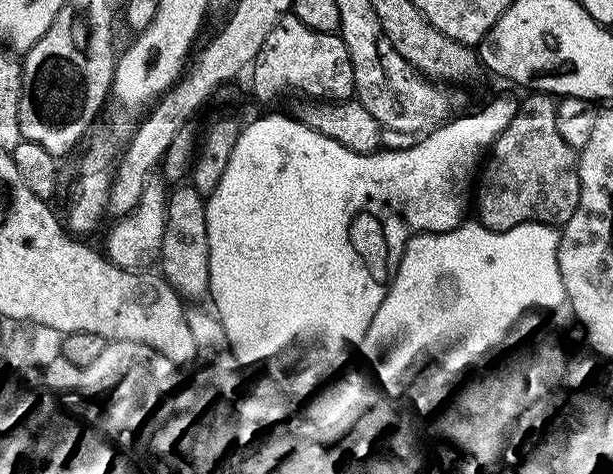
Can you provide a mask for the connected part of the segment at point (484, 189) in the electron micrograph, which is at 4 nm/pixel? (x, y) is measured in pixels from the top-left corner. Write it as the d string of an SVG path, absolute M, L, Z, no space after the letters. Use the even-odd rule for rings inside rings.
M535 91L524 96L528 97L519 98L520 106L514 119L510 119L510 127L506 127L506 131L502 131L502 135L498 135L498 139L492 144L474 189L474 213L480 216L477 217L479 224L495 233L519 225L563 227L578 207L578 153L568 146L568 141L562 139L562 134L558 131L562 121L556 111L556 101L549 94Z

